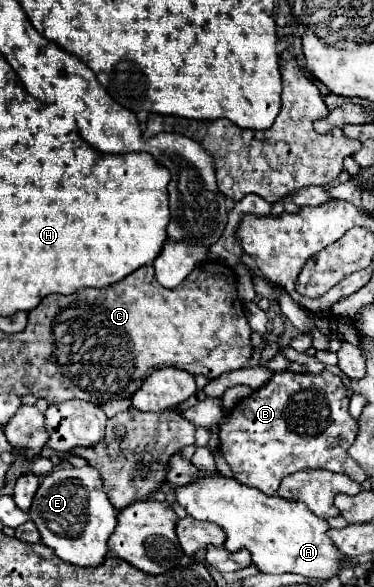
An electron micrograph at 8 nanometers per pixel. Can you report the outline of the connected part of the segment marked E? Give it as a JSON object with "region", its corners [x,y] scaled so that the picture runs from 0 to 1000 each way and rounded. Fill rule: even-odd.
{"region":[[[174,796],[131,806],[83,857],[83,888],[110,908],[110,922],[147,935],[152,949],[206,966],[259,966],[286,945],[286,918],[313,894],[313,867],[291,857],[265,806],[249,796]]]}

